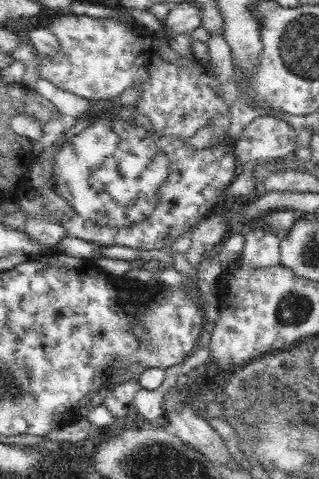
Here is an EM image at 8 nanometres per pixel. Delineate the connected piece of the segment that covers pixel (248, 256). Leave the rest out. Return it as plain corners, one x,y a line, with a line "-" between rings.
250,228
245,236
244,261
263,267
282,263
281,239
279,232

